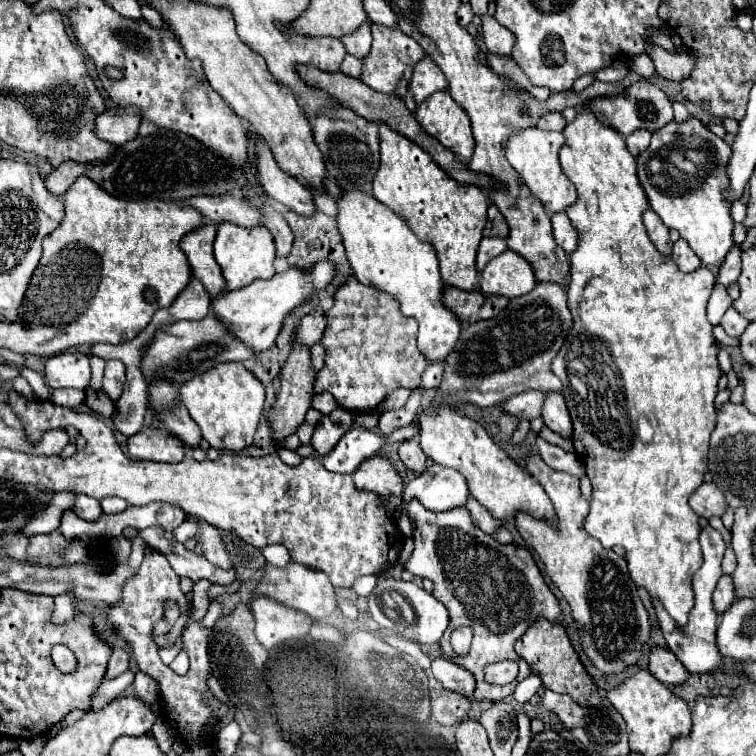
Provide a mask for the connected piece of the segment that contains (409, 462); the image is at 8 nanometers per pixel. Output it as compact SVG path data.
M417 438L399 444L399 458L401 458L401 462L403 462L411 472L415 472L415 474L421 474L421 472L425 470L425 460L427 460L427 456L425 456L425 452L421 450Z

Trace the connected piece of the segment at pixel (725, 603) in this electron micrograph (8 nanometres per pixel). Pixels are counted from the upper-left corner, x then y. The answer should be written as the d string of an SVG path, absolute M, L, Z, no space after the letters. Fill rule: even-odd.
M721 576L717 582L717 588L713 592L713 608L717 614L723 614L735 600L735 588L731 582L731 576Z

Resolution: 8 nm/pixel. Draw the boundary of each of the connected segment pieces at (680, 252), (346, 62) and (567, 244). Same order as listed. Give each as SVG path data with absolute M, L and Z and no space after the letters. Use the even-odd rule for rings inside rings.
M677 240L673 244L671 258L681 272L691 272L691 270L697 270L701 266L701 260L695 256L695 252L689 248L689 244L685 240Z
M345 56L343 58L343 62L341 62L341 70L345 72L345 74L349 74L349 76L353 76L353 78L361 78L359 74L363 72L363 66L361 66L363 62L359 60L359 58L355 58L355 56Z
M553 214L551 224L553 224L553 234L555 234L557 244L571 254L577 248L577 232L571 220L567 218L567 214Z

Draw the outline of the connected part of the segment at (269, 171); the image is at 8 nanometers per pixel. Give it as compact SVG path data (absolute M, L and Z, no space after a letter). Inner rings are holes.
M257 140L257 144L259 144L257 168L259 168L261 186L265 188L265 192L301 216L313 216L315 202L313 202L311 190L307 186L299 184L293 176L285 174L277 166L271 150L267 148L267 144L263 140Z

